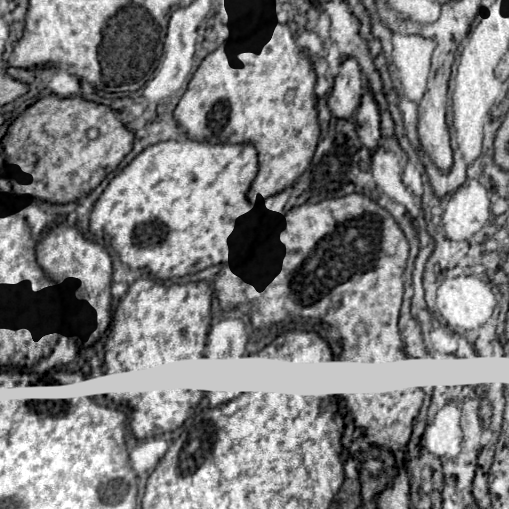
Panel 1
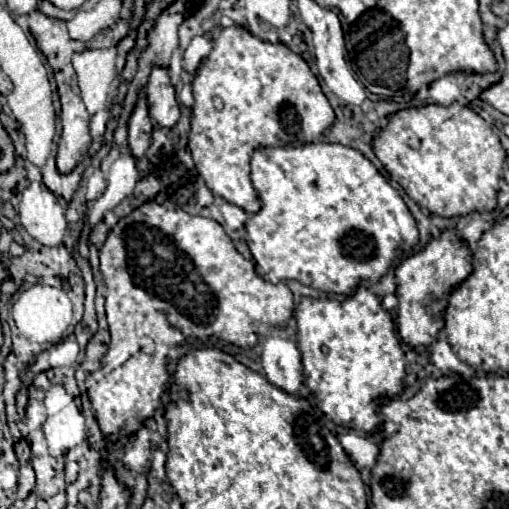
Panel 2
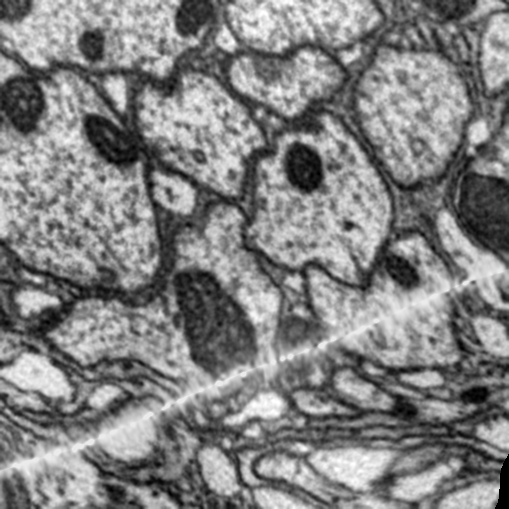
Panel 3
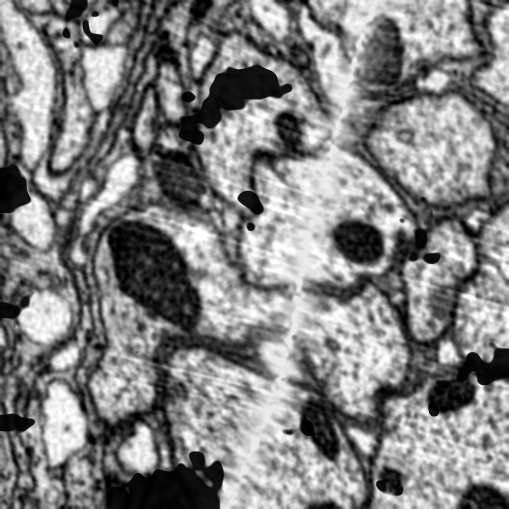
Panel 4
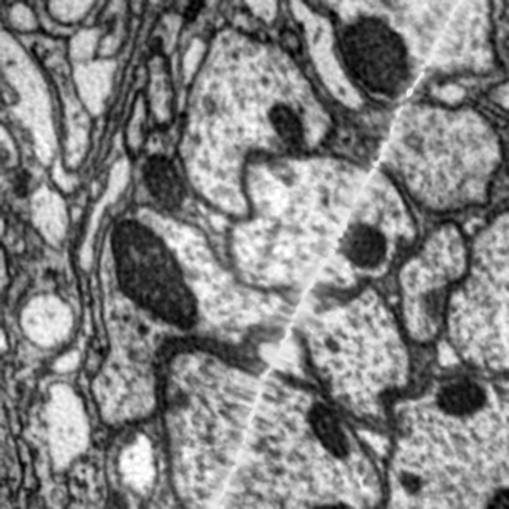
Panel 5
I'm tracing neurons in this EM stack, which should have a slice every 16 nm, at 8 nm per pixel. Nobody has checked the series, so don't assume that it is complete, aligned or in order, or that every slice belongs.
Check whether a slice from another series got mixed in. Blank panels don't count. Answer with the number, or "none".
none

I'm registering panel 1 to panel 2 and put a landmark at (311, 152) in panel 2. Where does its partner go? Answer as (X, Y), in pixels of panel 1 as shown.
(197, 149)

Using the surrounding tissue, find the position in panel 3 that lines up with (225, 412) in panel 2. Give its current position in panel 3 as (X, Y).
(106, 232)

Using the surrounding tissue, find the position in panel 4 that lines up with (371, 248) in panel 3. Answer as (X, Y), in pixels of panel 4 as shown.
(298, 165)

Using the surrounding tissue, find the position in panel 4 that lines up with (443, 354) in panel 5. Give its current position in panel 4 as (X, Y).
(444, 351)

